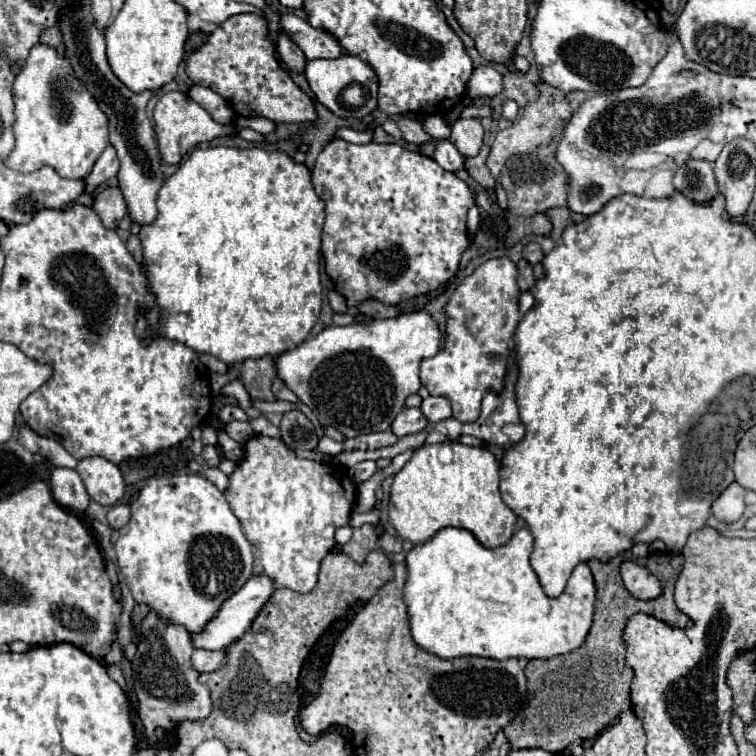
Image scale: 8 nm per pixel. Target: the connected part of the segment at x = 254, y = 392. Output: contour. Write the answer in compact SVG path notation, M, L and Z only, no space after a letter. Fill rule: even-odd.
M273 356L245 360L241 364L241 382L245 384L253 400L267 400L267 402L277 400L275 394L271 392L271 382L275 376L277 376L277 368Z

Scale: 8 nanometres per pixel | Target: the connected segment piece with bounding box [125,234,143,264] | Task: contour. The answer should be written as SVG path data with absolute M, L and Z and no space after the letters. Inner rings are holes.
M131 234L131 236L129 236L129 240L125 242L125 246L127 246L127 250L131 252L131 256L141 264L143 254L141 254L141 242L139 242L139 238L137 238L135 234Z

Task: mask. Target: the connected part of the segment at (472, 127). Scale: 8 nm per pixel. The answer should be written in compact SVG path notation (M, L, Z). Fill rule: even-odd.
M469 118L469 120L457 120L451 126L449 140L465 158L471 158L479 154L483 146L483 136L485 136L483 126L475 118Z

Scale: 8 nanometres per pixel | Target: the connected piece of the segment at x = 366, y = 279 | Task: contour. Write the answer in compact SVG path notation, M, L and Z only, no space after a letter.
M335 138L331 140L323 152L315 160L315 168L311 172L315 192L321 200L325 200L325 224L323 224L323 234L321 234L321 252L325 256L325 270L329 278L335 284L335 290L345 296L347 306L357 306L359 302L367 298L377 298L383 304L395 306L401 300L407 300L411 296L421 296L427 292L437 290L441 284L445 284L449 278L453 278L459 270L459 262L463 252L469 248L469 236L467 236L467 210L475 204L473 194L469 186L457 178L453 172L443 170L433 158L423 156L419 152L411 152L407 148L401 148L399 144L377 144L377 142L367 142L367 144L351 144L347 140Z

